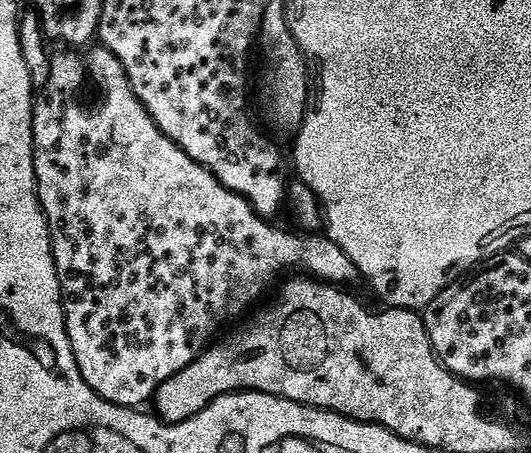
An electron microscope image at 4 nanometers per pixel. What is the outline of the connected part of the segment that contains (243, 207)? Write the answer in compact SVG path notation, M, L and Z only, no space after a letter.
M97 44L92 48L83 48L83 56L91 56L93 64L101 66L97 78L99 78L101 86L105 88L105 100L101 104L103 108L99 106L95 116L91 116L89 112L71 114L71 108L75 106L75 94L79 88L79 72L75 68L73 48L62 49L62 54L54 53L51 64L51 80L47 80L47 84L40 87L35 98L33 163L37 177L37 199L41 201L41 210L44 212L46 220L49 221L49 235L53 241L53 255L57 265L57 275L61 281L61 303L65 306L65 331L71 340L71 348L75 352L79 372L83 376L83 380L87 380L87 384L91 384L94 392L103 396L107 401L120 406L141 408L146 405L144 402L152 403L156 399L157 390L164 382L171 380L171 376L183 372L183 368L187 368L204 350L208 350L220 335L217 333L228 322L233 322L240 314L247 313L268 292L269 285L272 284L276 274L281 274L284 270L297 272L300 271L297 270L300 266L306 266L310 270L306 270L310 275L316 276L322 282L332 283L338 288L349 288L353 281L358 281L359 275L352 265L345 264L345 267L333 278L334 251L330 249L331 243L324 233L301 232L305 234L296 238L295 235L288 234L285 230L276 230L273 224L266 225L269 226L266 230L261 226L253 226L250 230L241 230L245 226L245 214L247 216L253 214L253 206L250 202L243 196L228 190L206 166L191 160L191 156L187 156L187 152L183 152L183 148L179 144L175 144L157 127L155 120L139 100L139 96L135 96L121 61L111 60L110 50Z

